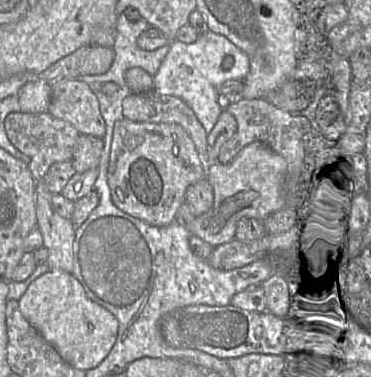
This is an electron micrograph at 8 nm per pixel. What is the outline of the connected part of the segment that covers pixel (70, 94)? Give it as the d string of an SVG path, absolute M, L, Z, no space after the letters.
M78 78L63 79L52 84L48 113L75 127L80 134L103 138L106 122L100 112L98 98L89 84Z

